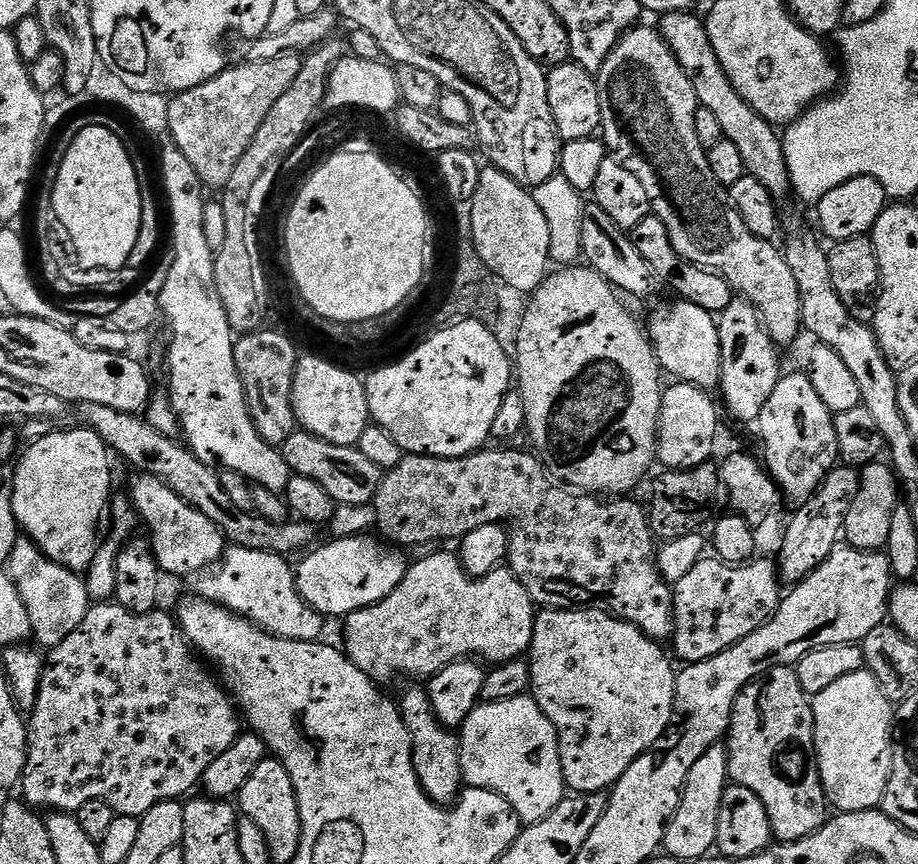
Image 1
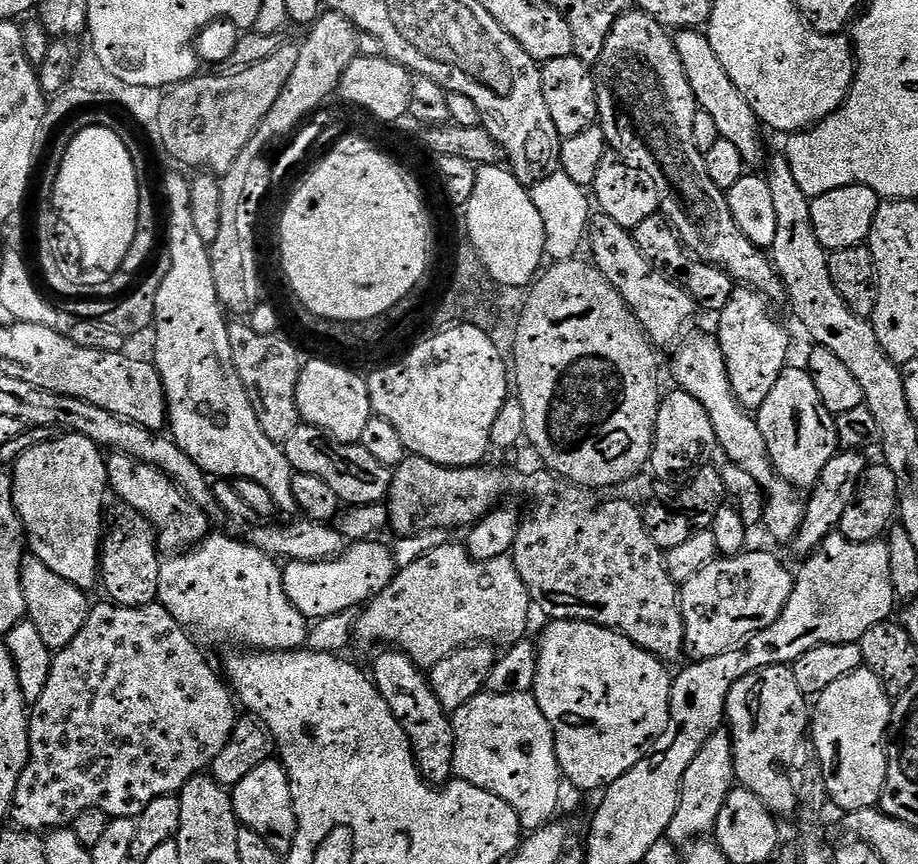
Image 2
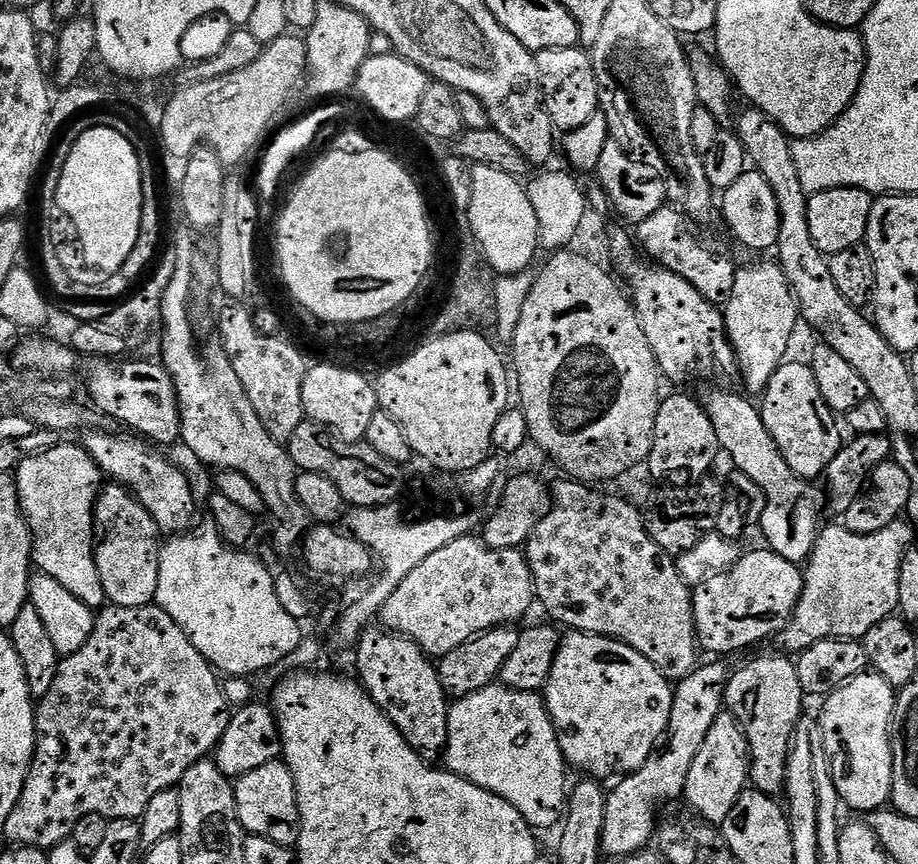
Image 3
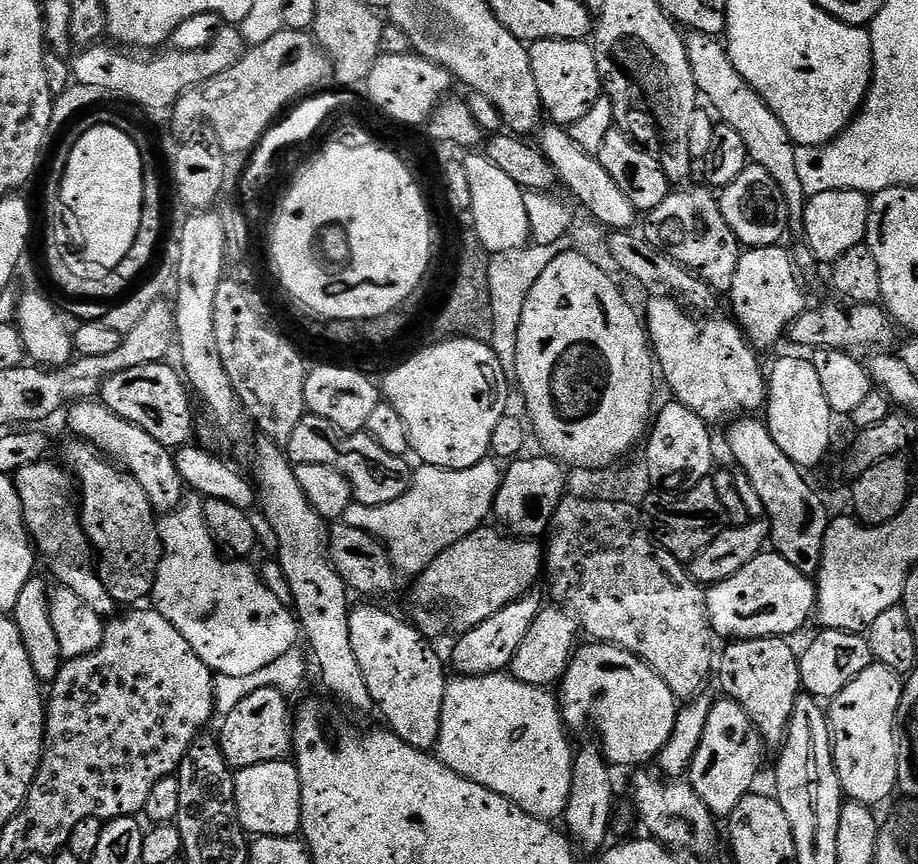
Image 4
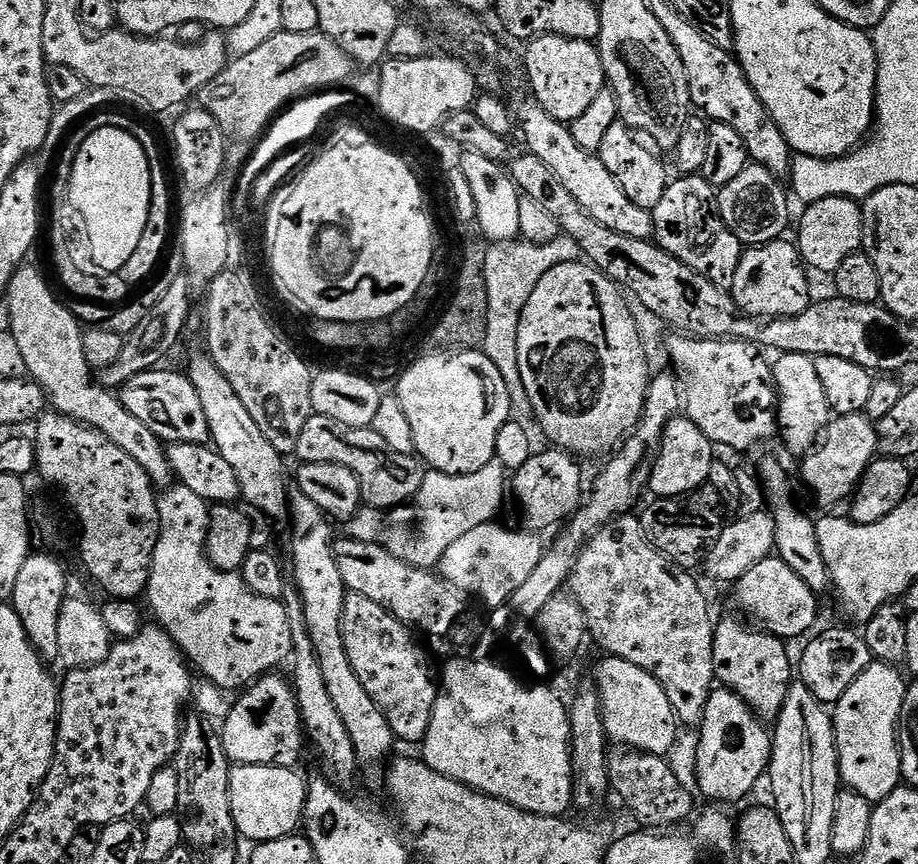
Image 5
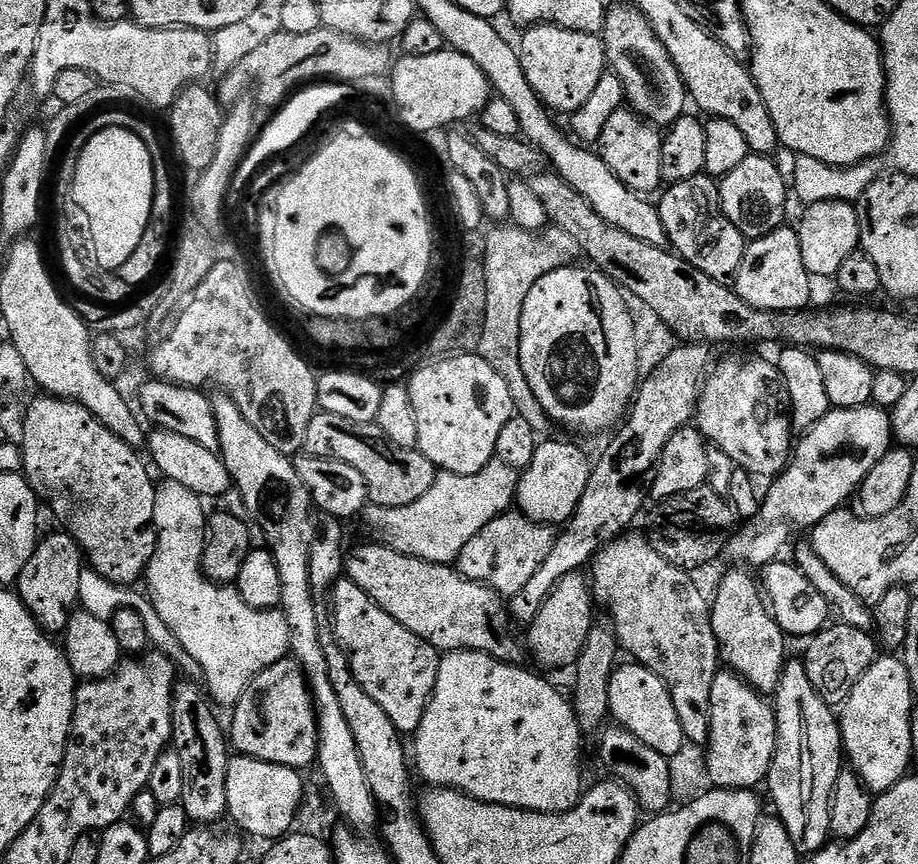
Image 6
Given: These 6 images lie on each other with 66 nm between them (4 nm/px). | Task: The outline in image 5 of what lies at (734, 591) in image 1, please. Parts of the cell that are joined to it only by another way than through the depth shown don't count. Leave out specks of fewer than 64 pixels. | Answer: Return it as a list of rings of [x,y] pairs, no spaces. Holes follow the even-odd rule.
[[[775,554],[758,562],[758,566],[753,566],[751,570],[746,570],[746,574],[742,574],[742,578],[736,581],[734,591],[744,607],[743,615],[774,636],[807,637],[817,627],[817,593],[812,592],[810,586],[806,586],[806,582],[802,582],[802,578],[798,578],[798,574],[794,574],[794,570],[790,570],[790,566],[786,566],[786,562],[782,562]]]

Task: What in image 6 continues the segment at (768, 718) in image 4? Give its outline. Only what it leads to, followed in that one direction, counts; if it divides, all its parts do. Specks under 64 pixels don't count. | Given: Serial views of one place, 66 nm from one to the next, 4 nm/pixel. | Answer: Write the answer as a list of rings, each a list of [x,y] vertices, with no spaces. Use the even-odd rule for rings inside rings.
[[[732,566],[729,569],[716,588],[716,597],[713,595],[710,600],[712,625],[720,647],[720,659],[725,669],[741,676],[755,692],[775,693],[786,663],[786,633],[772,617],[761,581],[757,577],[755,580],[752,577],[755,575],[747,567]]]

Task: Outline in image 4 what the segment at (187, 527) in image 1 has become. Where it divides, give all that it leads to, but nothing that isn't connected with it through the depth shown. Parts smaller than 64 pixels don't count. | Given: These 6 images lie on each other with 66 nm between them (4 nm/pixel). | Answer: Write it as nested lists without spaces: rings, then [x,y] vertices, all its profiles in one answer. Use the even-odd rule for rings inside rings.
[[[99,399],[77,400],[67,409],[68,428],[73,437],[79,438],[104,453],[109,460],[120,465],[146,490],[153,510],[157,514],[175,512],[186,495],[186,485],[176,465],[173,449],[162,446],[158,438],[146,434],[142,426],[128,422]],[[69,411],[69,412],[68,412]]]

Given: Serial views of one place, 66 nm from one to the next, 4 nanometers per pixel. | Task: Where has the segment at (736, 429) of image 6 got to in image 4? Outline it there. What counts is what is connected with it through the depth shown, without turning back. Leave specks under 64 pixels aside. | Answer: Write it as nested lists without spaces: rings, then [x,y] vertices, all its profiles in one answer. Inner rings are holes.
[[[656,294],[649,299],[646,309],[646,327],[648,343],[652,345],[654,359],[658,365],[659,375],[668,383],[673,392],[675,403],[686,406],[698,414],[698,418],[716,426],[719,420],[729,418],[744,418],[765,407],[768,398],[765,369],[760,369],[756,358],[757,351],[748,343],[748,337],[740,329],[739,324],[728,320],[708,320],[712,318],[697,318],[689,314],[672,296]]]

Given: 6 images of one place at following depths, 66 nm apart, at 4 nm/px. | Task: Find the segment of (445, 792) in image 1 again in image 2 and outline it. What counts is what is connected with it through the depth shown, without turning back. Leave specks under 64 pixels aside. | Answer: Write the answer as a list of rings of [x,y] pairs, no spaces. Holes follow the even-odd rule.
[[[384,650],[370,667],[372,681],[386,698],[386,706],[400,720],[402,730],[406,730],[406,738],[412,747],[416,764],[425,780],[433,786],[443,786],[454,776],[454,752],[456,739],[452,729],[452,718],[448,709],[438,702],[438,694],[434,694],[425,669],[419,668],[404,652]]]

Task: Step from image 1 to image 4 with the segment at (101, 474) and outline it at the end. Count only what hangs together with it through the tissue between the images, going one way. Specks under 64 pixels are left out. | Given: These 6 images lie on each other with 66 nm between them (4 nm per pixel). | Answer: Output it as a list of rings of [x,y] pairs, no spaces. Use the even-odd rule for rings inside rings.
[[[43,460],[14,474],[16,489],[22,500],[24,522],[39,557],[44,560],[61,587],[73,590],[90,610],[106,619],[118,612],[116,600],[112,599],[97,574],[96,559],[91,540],[85,534],[76,503],[74,478],[63,466]]]

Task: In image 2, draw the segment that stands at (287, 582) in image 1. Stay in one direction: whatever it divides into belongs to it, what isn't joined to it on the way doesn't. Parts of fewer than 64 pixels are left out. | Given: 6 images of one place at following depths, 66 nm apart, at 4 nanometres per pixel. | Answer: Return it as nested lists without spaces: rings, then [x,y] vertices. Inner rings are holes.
[[[209,536],[187,552],[172,554],[161,563],[158,574],[158,602],[178,623],[189,629],[201,628],[204,632],[221,632],[233,636],[238,643],[262,652],[295,652],[308,643],[310,622],[290,602],[284,589],[281,565],[273,557],[258,550],[243,539],[231,540],[228,536]]]

